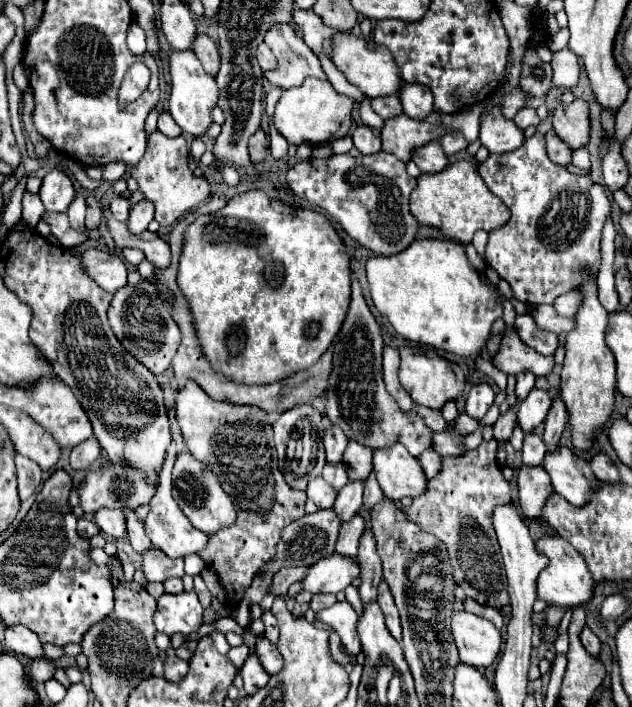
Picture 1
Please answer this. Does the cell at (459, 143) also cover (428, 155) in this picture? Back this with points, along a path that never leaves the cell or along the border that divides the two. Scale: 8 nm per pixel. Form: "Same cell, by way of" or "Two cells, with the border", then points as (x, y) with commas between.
Two cells, with the border (439, 141), (442, 144), (444, 153), (446, 153), (446, 155), (448, 156)

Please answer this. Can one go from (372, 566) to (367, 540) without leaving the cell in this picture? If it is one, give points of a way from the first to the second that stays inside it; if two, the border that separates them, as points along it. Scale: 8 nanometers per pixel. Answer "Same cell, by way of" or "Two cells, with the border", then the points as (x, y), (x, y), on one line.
Same cell, by way of (369, 553)

